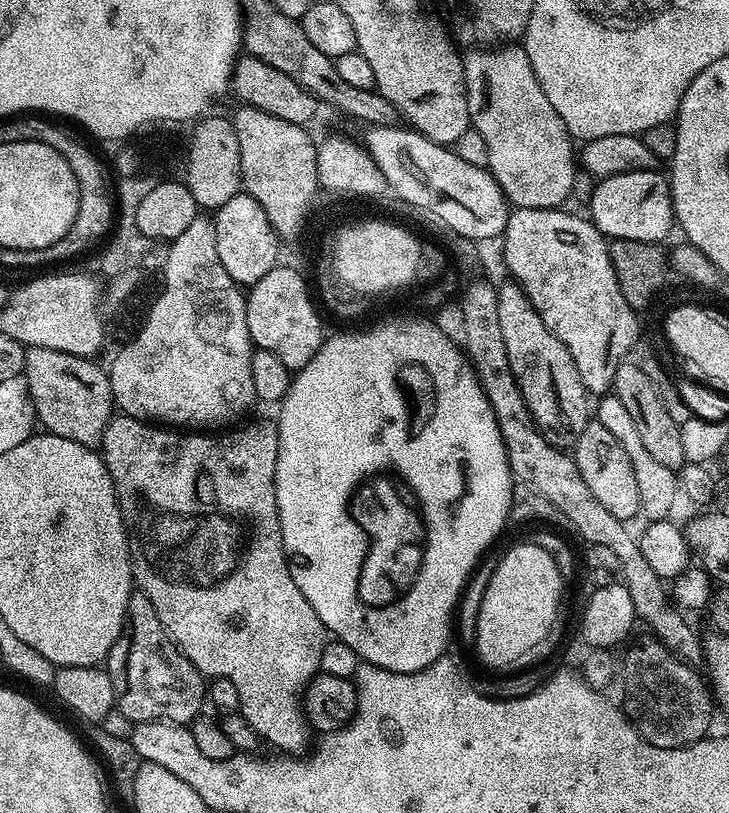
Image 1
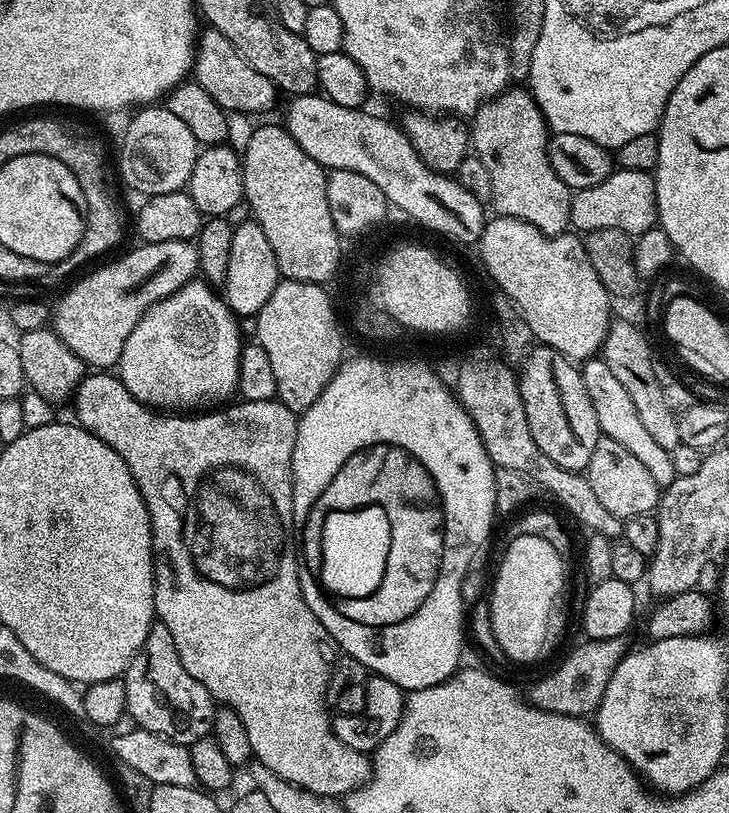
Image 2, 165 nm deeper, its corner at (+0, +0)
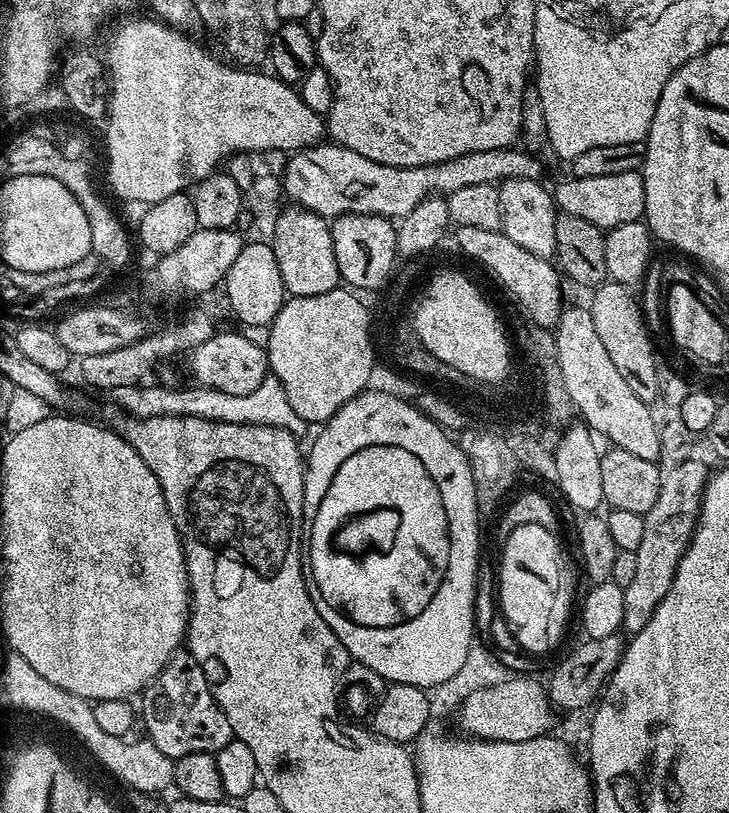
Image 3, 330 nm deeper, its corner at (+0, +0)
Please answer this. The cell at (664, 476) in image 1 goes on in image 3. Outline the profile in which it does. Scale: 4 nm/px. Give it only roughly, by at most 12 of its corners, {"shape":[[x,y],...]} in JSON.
{"shape":[[587,307],[554,329],[579,419],[659,461],[660,424],[602,347]]}

